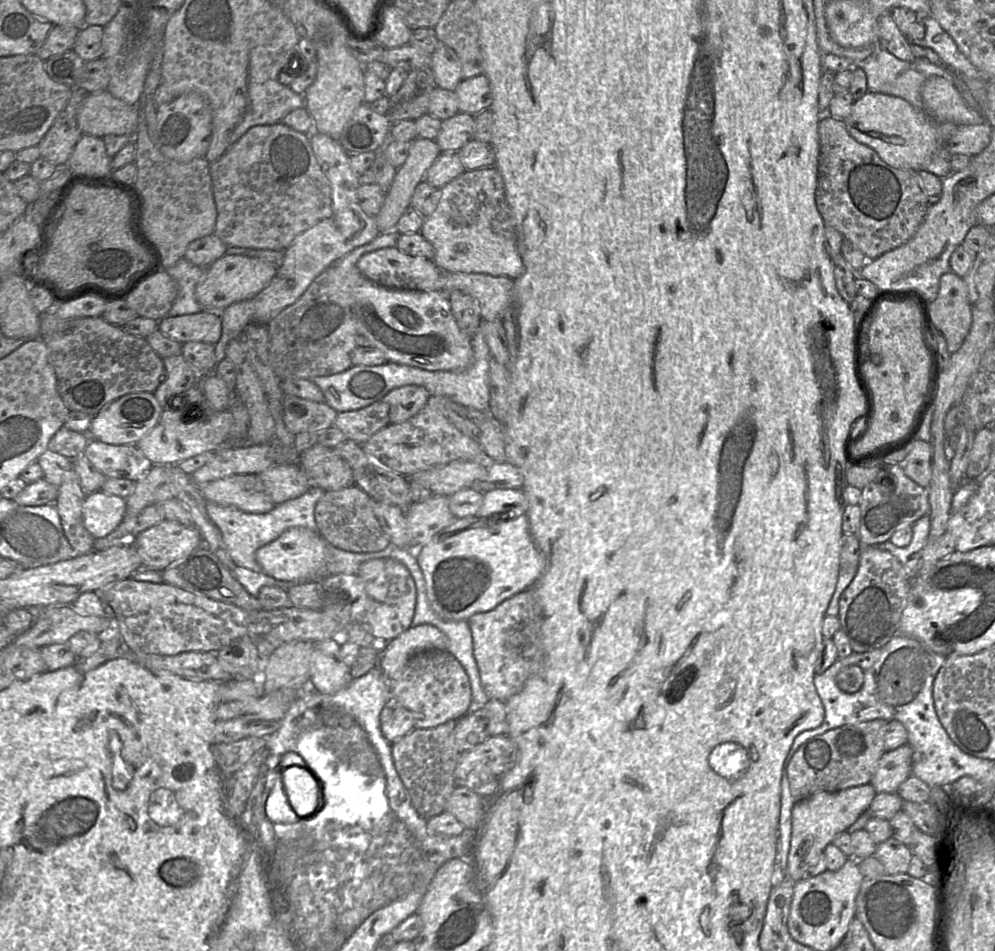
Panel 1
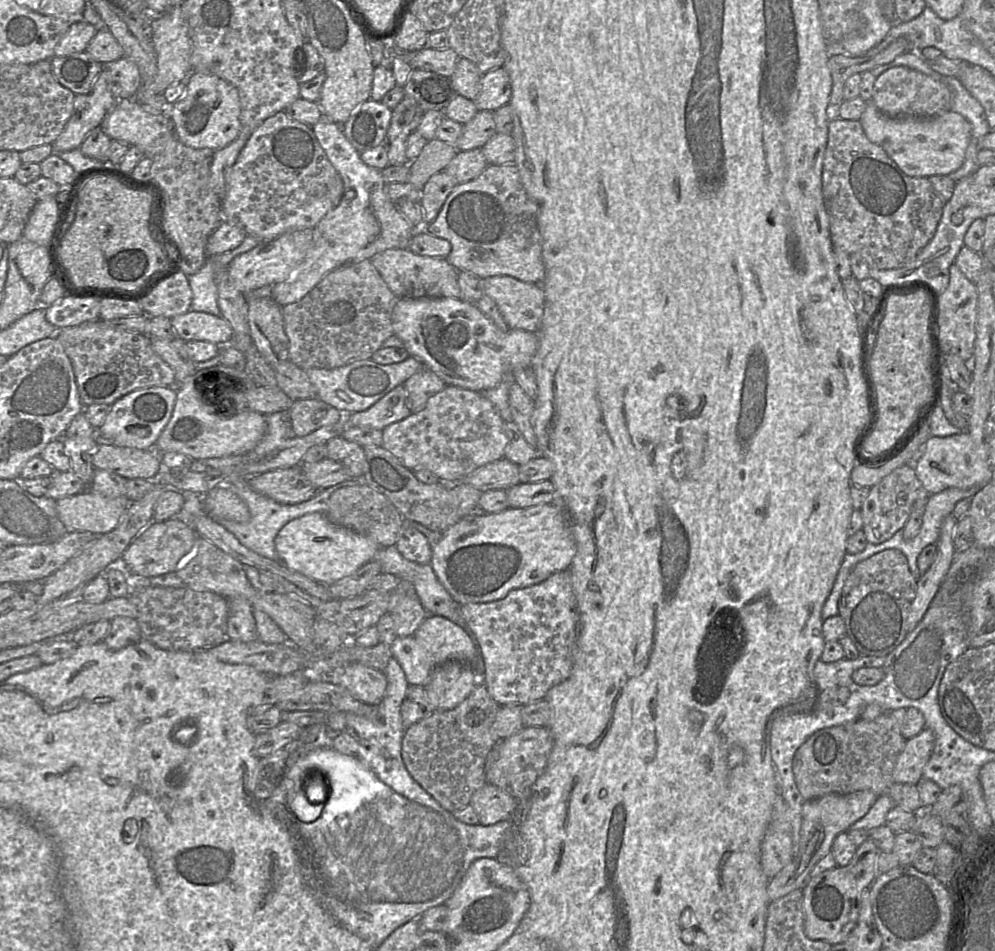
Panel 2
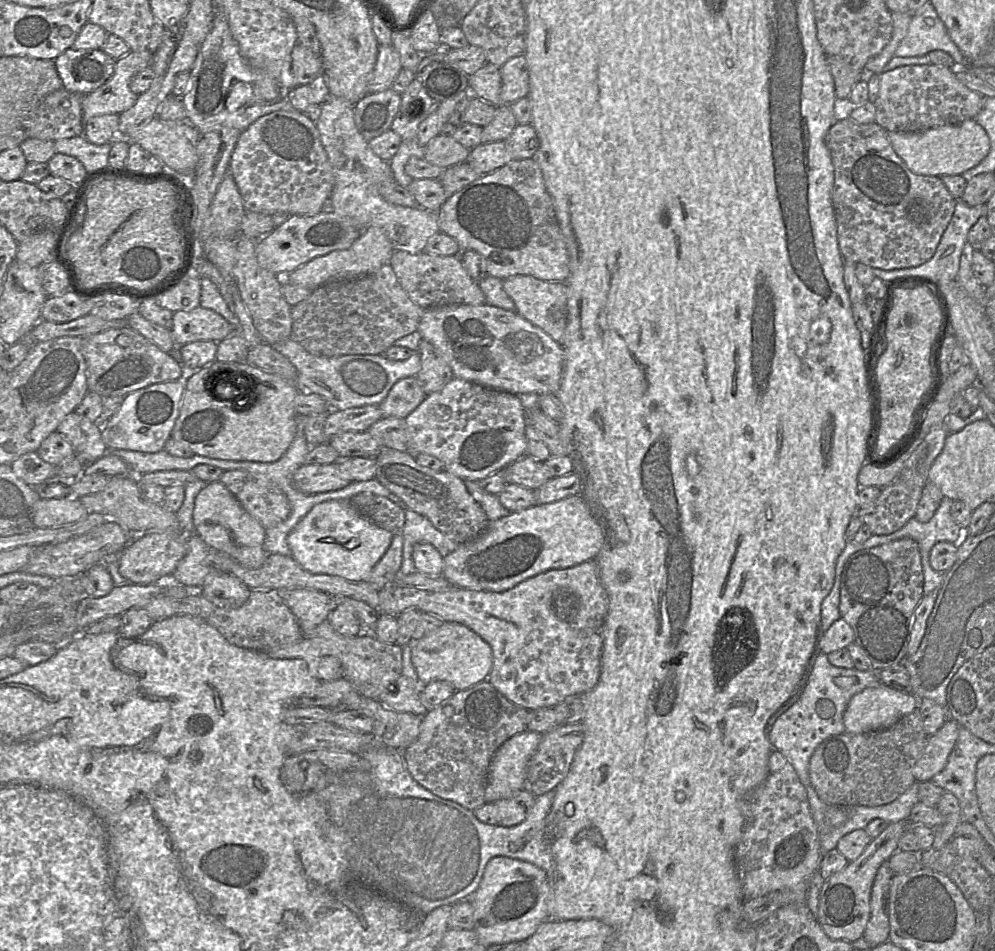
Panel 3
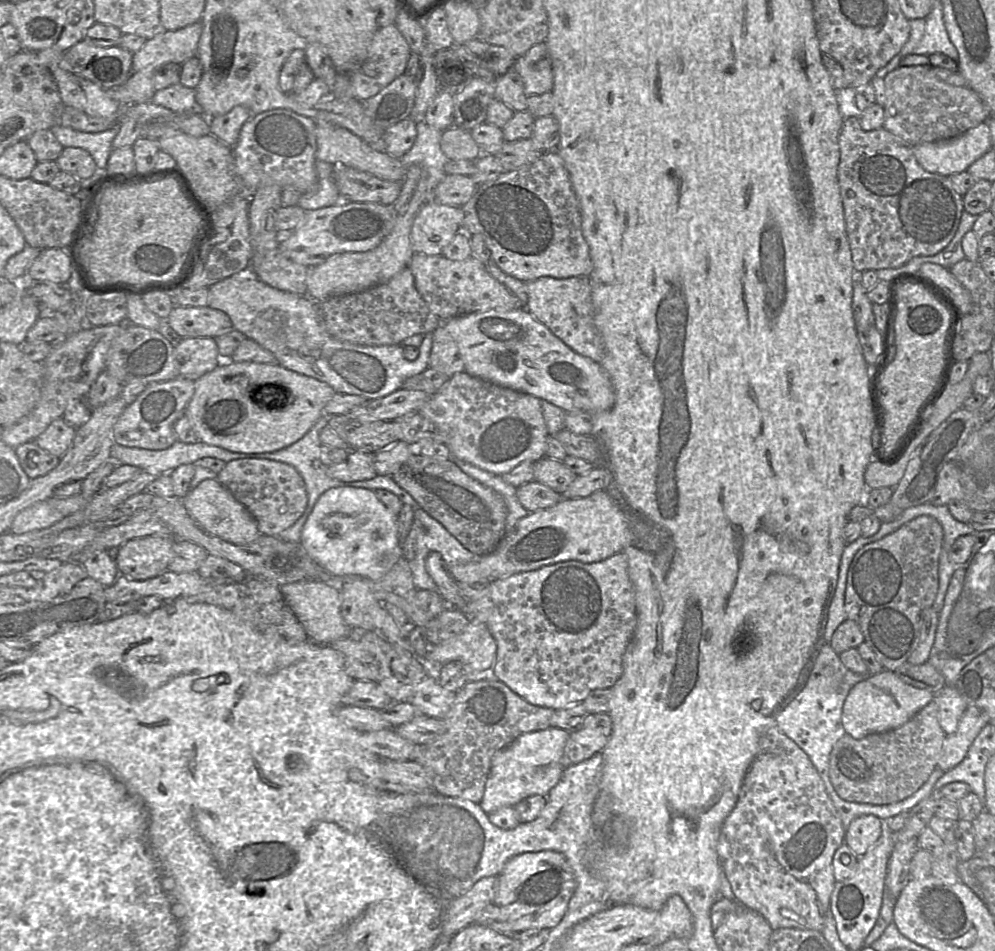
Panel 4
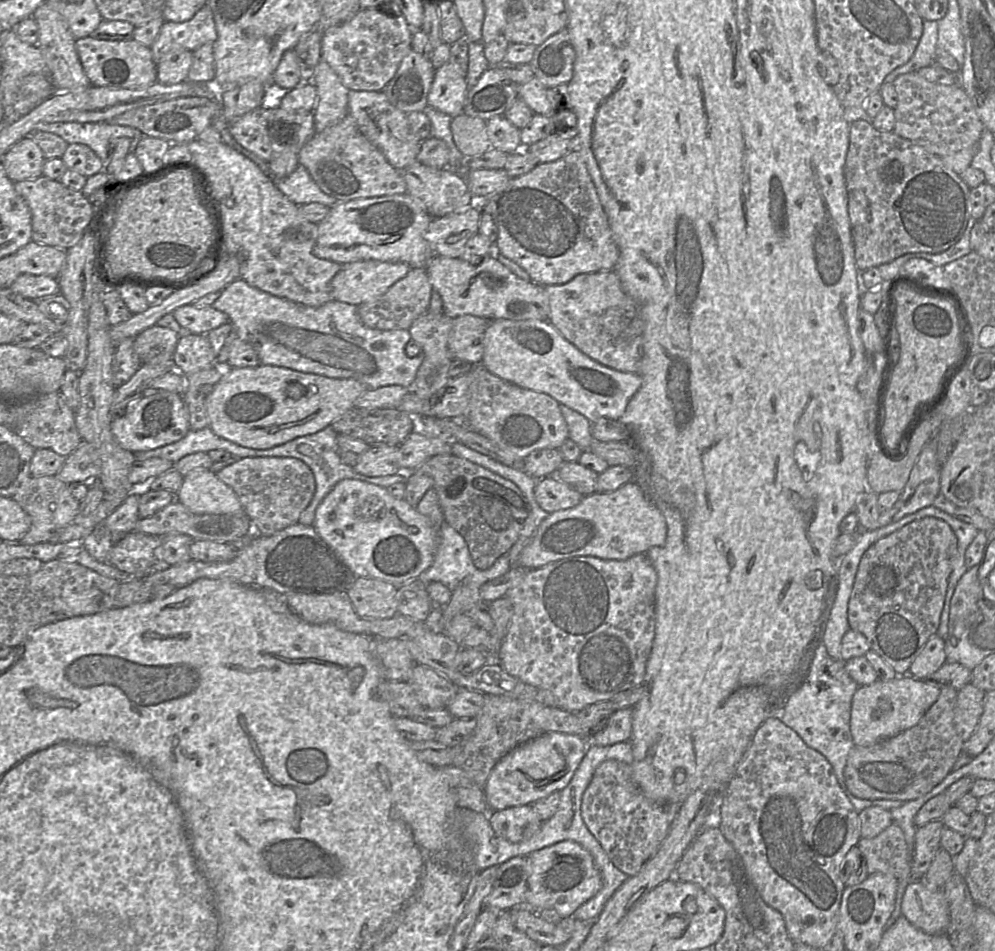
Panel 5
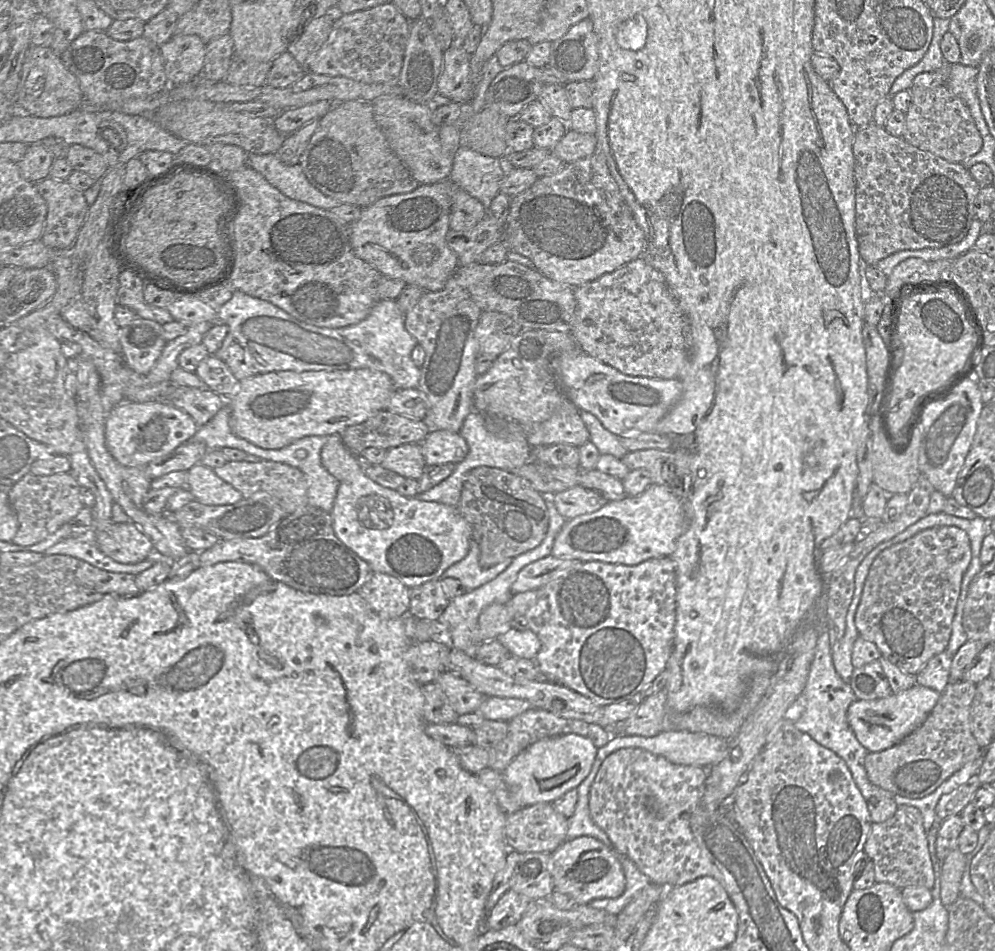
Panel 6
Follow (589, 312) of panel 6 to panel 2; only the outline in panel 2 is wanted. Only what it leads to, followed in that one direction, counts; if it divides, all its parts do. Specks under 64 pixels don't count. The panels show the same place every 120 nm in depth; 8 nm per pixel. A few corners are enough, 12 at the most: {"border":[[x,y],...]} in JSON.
{"border":[[508,275],[481,278],[508,329],[538,332],[540,284]]}

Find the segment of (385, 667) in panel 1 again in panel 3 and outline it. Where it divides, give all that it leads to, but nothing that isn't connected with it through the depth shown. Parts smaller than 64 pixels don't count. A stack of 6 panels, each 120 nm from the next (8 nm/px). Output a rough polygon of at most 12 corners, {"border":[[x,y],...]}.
{"border":[[444,621],[408,645],[417,678],[455,691],[486,680],[490,645]]}

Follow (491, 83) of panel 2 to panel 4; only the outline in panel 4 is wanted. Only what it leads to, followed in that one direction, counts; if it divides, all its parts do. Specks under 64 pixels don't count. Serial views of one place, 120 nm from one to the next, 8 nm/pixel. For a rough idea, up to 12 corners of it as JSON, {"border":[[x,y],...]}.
{"border":[[545,42],[516,57],[527,96],[552,91]]}

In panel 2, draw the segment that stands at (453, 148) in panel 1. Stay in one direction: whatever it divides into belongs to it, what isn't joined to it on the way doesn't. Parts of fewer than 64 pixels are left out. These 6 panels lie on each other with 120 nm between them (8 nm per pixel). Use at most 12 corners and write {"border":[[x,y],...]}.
{"border":[[492,110],[463,124],[458,150],[481,148],[497,133]]}

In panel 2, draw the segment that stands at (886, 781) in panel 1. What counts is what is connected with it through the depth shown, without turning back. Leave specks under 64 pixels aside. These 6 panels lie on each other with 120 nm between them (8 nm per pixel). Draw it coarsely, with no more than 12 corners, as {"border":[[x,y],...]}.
{"border":[[929,728],[907,739],[894,782],[917,784],[935,736]]}

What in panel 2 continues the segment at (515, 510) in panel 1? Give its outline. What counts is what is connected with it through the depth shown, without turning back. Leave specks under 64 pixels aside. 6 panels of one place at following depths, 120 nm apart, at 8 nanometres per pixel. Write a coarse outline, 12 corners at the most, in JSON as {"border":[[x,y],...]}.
{"border":[[551,480],[519,483],[506,492],[508,508],[555,501]]}

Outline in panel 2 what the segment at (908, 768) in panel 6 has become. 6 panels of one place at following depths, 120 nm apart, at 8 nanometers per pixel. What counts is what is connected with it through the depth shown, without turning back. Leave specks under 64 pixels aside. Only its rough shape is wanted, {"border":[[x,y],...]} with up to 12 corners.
{"border":[[906,710],[815,732],[792,764],[805,801],[895,783]]}

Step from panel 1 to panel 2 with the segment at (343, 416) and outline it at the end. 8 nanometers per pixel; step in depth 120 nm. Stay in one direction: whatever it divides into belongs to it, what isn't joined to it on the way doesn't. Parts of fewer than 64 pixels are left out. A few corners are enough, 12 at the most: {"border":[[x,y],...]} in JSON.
{"border":[[401,384],[367,410],[348,414],[352,427],[382,430],[409,415]]}

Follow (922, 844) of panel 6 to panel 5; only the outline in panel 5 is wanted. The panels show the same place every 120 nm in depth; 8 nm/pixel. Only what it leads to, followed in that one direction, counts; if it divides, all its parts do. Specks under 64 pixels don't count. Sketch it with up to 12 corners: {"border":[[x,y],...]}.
{"border":[[892,822],[857,847],[869,874],[910,880],[913,849]]}

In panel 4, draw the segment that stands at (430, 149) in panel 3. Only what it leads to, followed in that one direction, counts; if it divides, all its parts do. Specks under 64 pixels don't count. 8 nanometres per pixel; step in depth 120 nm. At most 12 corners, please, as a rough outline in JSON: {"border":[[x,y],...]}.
{"border":[[452,126],[440,147],[450,160],[482,154],[470,130]]}

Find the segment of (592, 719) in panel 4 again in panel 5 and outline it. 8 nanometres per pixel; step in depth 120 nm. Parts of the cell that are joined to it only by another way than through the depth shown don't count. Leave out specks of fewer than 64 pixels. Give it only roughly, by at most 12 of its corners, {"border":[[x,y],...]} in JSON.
{"border":[[632,707],[612,713],[586,739],[588,746],[629,741]]}

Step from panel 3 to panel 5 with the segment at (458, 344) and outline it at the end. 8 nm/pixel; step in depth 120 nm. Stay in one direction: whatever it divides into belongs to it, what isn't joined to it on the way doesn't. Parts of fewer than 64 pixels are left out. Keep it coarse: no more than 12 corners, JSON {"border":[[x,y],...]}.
{"border":[[491,320],[482,365],[592,423],[642,384],[548,321]]}

